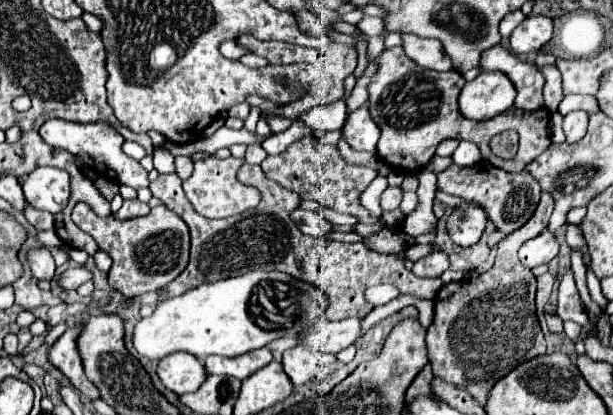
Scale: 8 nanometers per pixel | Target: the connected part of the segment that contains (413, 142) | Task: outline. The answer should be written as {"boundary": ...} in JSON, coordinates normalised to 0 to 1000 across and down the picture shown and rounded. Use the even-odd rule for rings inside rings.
{"boundary":[[[654,111],[628,120],[615,145],[622,159],[618,159],[615,178],[608,183],[608,198],[602,202],[602,270],[605,270],[605,284],[622,308],[622,337],[615,347],[615,371],[631,395],[638,395],[638,405],[644,405],[644,410],[664,414],[664,410],[693,400],[706,381],[713,347],[726,333],[775,342],[785,361],[788,386],[801,390],[804,400],[811,400],[824,414],[856,410],[860,395],[869,390],[899,347],[896,265],[892,260],[863,270],[863,265],[850,265],[850,260],[837,255],[837,260],[824,265],[821,275],[814,275],[801,289],[791,289],[791,294],[762,289],[749,270],[749,255],[746,255],[749,222],[759,207],[759,188],[746,169],[710,173],[710,169],[697,169],[697,164],[680,164],[677,149],[670,149],[657,130]],[[824,313],[840,313],[850,337],[850,366],[837,386],[817,386],[798,357],[801,333]]]}

